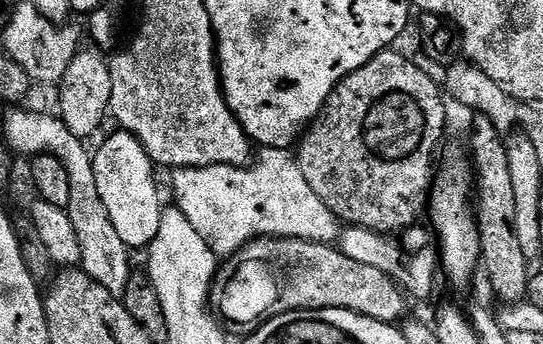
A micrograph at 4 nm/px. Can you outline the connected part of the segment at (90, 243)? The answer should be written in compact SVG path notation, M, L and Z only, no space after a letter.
M69 135L60 141L60 148L56 156L62 160L66 168L66 174L70 179L70 201L65 210L72 219L72 227L76 231L76 239L80 243L82 259L80 262L81 272L90 277L103 290L110 293L125 294L130 281L130 257L126 244L116 235L106 218L104 207L94 190L94 163L91 154L81 140Z

